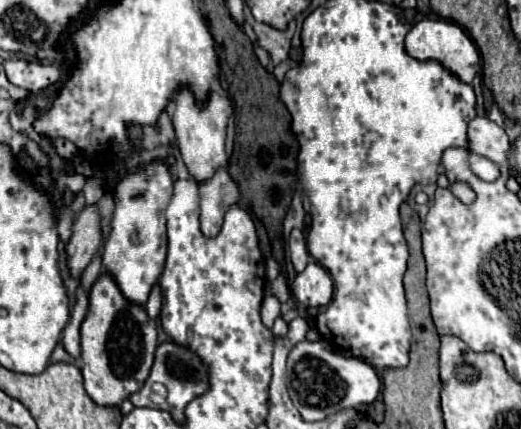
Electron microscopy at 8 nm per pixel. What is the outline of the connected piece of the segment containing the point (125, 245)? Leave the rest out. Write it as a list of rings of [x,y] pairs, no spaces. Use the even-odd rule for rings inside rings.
[[[152,163],[146,169],[130,171],[130,175],[116,187],[114,215],[110,221],[110,235],[104,243],[102,265],[116,279],[122,295],[130,303],[146,305],[152,287],[160,279],[166,255],[166,219],[164,211],[172,197],[172,177],[162,163]]]

